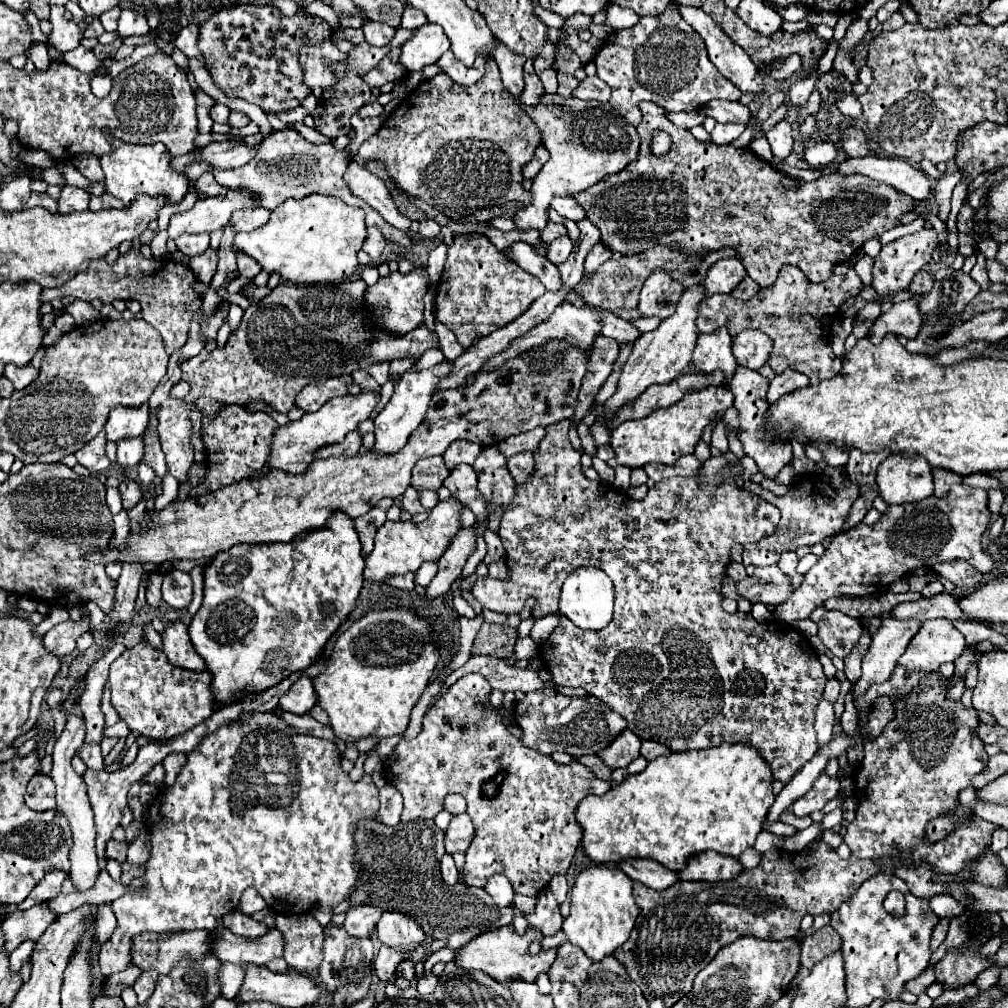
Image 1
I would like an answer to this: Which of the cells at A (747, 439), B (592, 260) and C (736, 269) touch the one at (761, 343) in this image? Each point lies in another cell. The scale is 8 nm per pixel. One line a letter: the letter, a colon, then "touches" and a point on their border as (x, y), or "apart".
A: touches (747, 367)
B: apart
C: apart

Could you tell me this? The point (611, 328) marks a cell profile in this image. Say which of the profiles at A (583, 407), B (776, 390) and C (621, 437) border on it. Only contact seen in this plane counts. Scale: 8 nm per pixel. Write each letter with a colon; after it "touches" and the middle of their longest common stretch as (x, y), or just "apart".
A: touches (611, 338)
B: apart
C: apart

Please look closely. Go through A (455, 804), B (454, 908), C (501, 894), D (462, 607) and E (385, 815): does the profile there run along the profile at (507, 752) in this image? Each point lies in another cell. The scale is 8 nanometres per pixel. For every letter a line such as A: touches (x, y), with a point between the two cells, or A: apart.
A: touches (456, 792)
B: touches (417, 819)
C: touches (507, 880)
D: apart
E: touches (402, 796)

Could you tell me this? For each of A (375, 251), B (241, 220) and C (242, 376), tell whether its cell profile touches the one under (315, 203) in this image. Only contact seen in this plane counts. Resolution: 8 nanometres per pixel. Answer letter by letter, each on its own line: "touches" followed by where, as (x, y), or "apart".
A: touches (366, 238)
B: touches (257, 227)
C: touches (313, 283)

